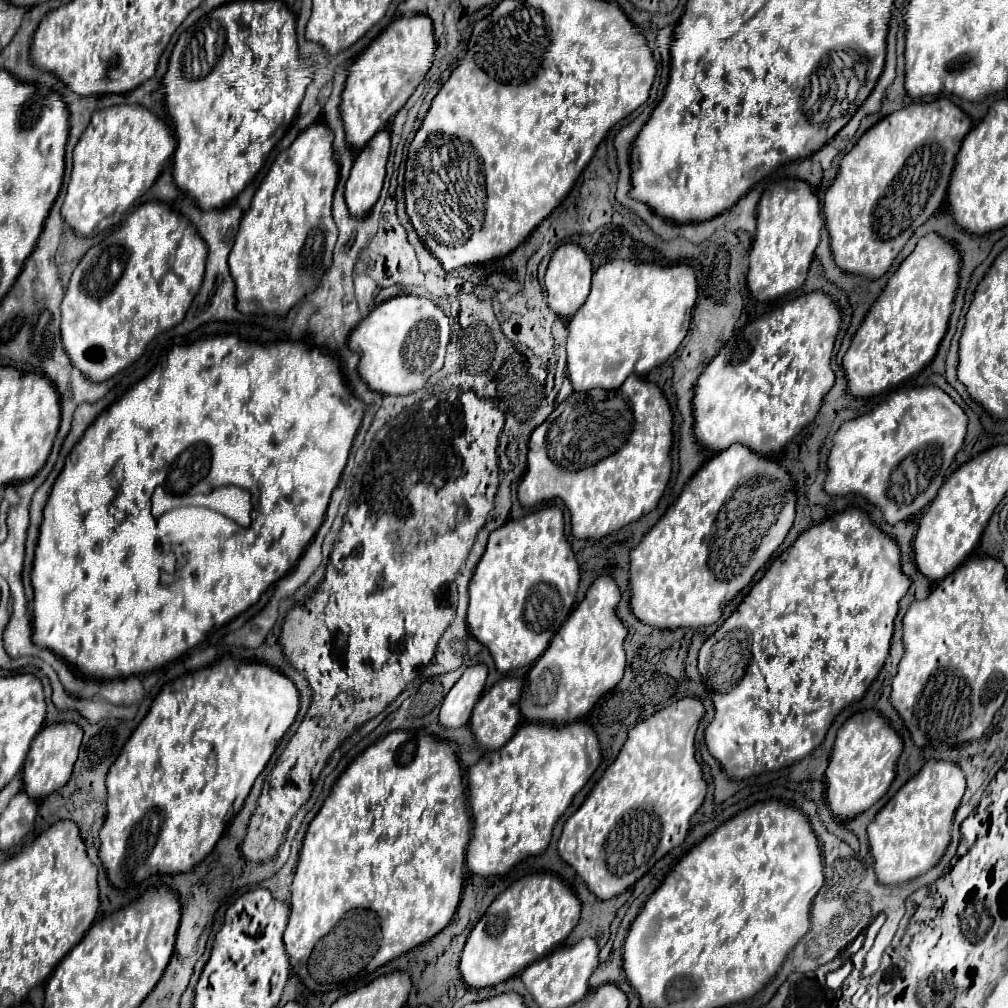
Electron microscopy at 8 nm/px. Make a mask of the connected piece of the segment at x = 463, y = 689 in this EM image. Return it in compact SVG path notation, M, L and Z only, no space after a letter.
M474 665L464 671L464 675L454 683L440 707L440 723L448 729L468 725L472 709L484 691L488 669L486 665Z

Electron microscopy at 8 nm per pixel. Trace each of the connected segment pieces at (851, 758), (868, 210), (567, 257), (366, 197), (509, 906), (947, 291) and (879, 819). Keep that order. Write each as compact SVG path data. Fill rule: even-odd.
M876 711L852 715L836 735L832 757L826 769L826 801L834 817L848 821L870 809L896 777L896 761L902 753L902 741L896 731Z
M950 99L912 103L904 109L890 113L874 127L870 127L858 139L854 149L844 155L838 175L824 195L822 209L826 229L830 233L832 257L844 273L856 273L870 279L878 279L890 269L894 257L906 245L910 235L920 225L924 225L940 207L948 189L950 173L954 169L956 153L970 129L970 117Z
M576 243L560 245L552 255L546 277L544 277L550 309L558 317L570 319L586 303L588 293L590 293L590 279L592 279L592 263L590 263L588 255L582 251L582 247Z
M380 131L356 157L346 183L346 205L350 215L366 217L380 197L390 153L390 135Z
M532 873L500 893L474 925L460 957L460 975L468 987L494 987L548 955L560 945L580 919L580 901L556 875Z
M930 233L918 241L916 249L890 275L842 359L848 391L852 395L878 395L920 373L934 359L948 329L958 289L958 271L960 255L946 239Z
M930 759L880 809L880 813L868 825L868 839L876 877L882 885L912 881L914 877L930 871L940 861L950 843L952 819L964 795L964 789L966 779L956 763Z

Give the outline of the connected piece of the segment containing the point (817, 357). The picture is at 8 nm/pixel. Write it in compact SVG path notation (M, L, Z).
M802 293L784 307L773 310L760 319L744 325L730 337L718 355L704 367L694 383L692 411L694 433L702 447L722 451L732 443L742 441L754 453L770 457L780 453L794 435L798 435L816 417L824 395L834 385L830 357L836 335L840 331L840 309L824 293Z

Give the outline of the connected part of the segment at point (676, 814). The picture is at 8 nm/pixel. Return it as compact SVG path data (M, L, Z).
M684 697L666 709L660 709L652 717L638 721L630 729L616 761L602 773L578 811L572 813L564 823L564 831L558 841L558 853L582 877L586 887L598 899L610 899L624 893L658 859L662 859L670 849L684 841L690 829L690 817L706 797L706 781L698 761L694 759L694 733L702 715L702 701L696 697Z

